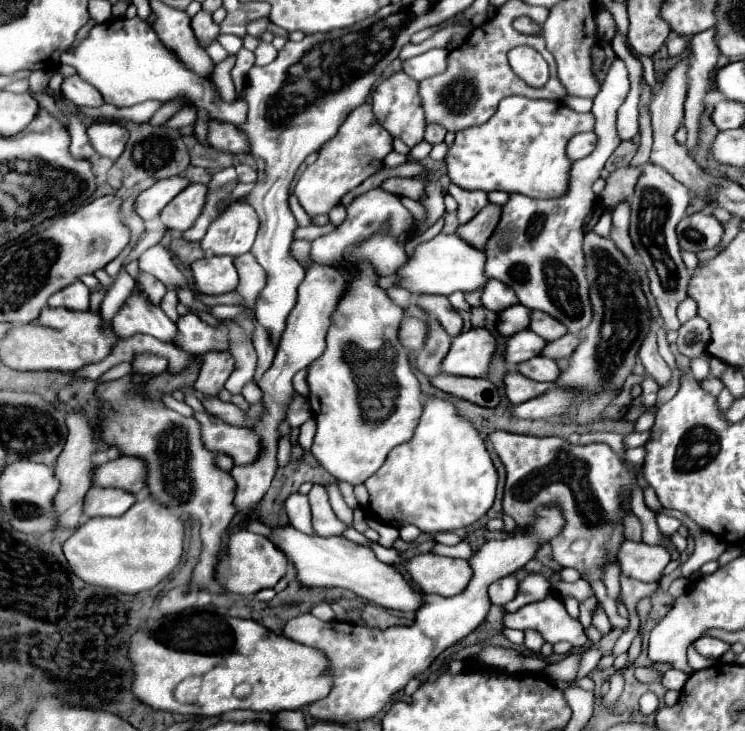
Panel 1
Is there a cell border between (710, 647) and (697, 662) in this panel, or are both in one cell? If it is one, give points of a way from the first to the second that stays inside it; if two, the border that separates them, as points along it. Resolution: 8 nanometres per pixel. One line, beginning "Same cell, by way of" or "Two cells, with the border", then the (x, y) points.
Two cells, with the border (694, 643), (696, 650), (702, 656), (706, 657), (707, 659), (720, 660)

